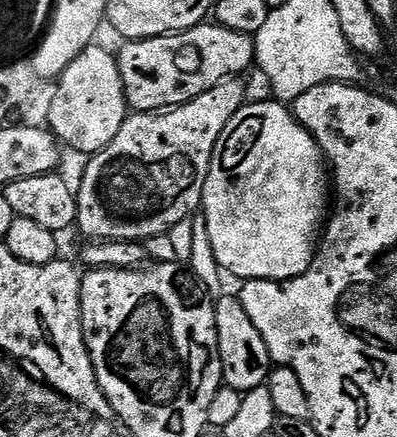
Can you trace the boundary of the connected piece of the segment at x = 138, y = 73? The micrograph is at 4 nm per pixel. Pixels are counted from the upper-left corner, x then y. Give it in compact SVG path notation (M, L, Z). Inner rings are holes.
M216 24L192 26L180 34L165 34L161 38L129 40L124 45L117 54L117 63L127 100L137 112L160 112L182 106L226 78L244 75L244 70L255 62L254 39L250 35Z

